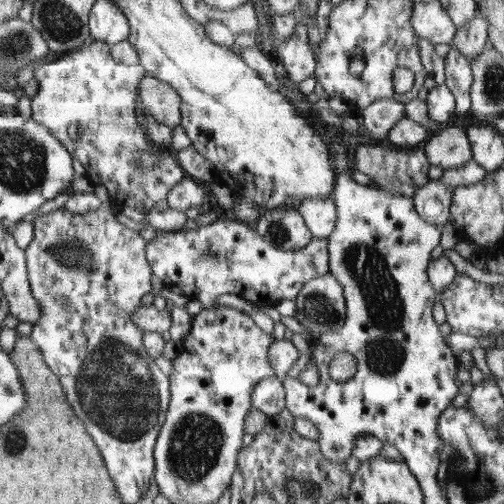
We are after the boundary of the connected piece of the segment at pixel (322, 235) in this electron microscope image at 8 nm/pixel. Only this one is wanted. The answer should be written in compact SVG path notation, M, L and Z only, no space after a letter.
M305 199L299 211L314 238L328 240L336 230L338 206L334 199Z

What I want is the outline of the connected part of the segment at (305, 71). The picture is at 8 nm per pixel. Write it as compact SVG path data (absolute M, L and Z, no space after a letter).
M299 20L297 32L291 40L275 46L280 62L287 72L287 78L297 86L299 82L307 80L316 74L318 60L309 46L309 32L305 24Z

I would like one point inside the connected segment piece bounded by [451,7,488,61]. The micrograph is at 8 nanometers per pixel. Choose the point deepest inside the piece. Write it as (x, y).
(469, 39)

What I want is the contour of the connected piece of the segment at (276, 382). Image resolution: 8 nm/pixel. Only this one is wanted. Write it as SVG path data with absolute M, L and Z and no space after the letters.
M277 375L269 376L254 388L253 405L269 417L286 409L286 388L283 379Z

